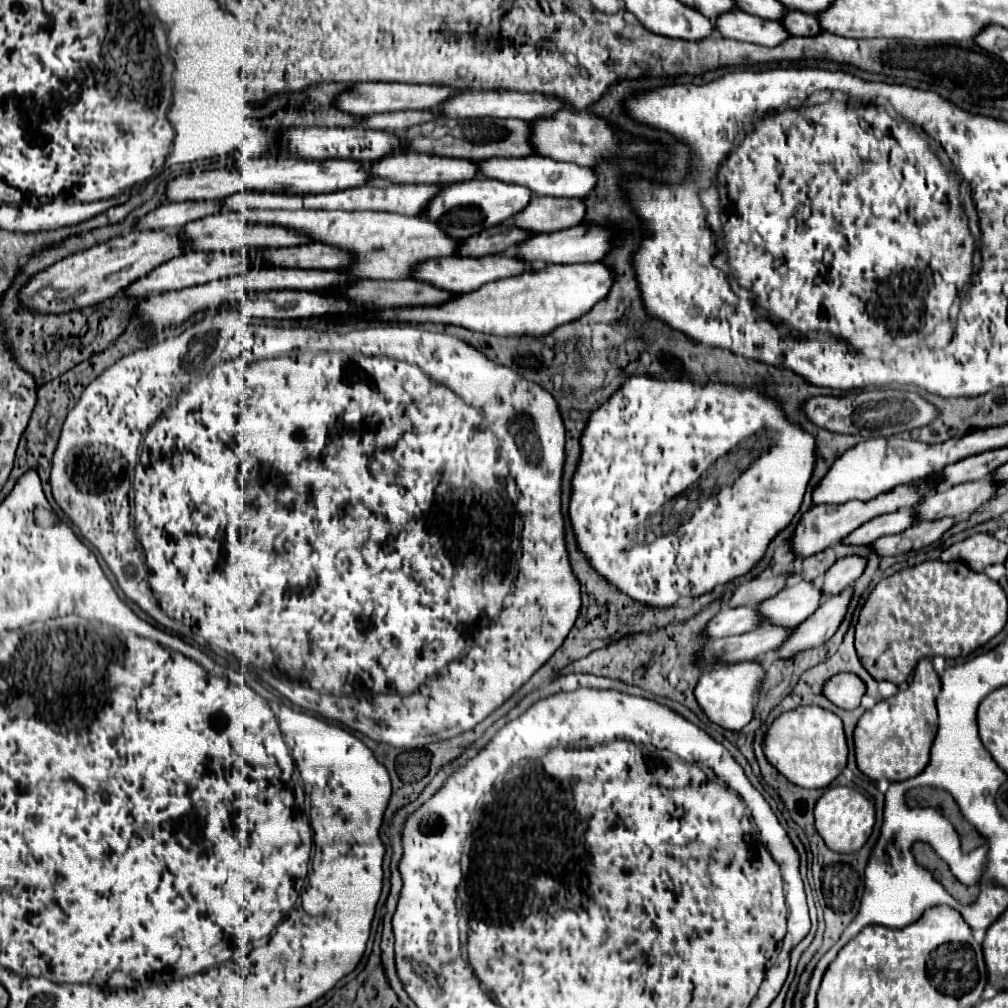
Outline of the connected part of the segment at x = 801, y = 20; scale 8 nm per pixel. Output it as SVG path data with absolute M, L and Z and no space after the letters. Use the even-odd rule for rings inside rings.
M787 11L787 17L783 17L783 23L787 25L787 31L795 37L815 37L823 31L815 15L807 15L799 11Z

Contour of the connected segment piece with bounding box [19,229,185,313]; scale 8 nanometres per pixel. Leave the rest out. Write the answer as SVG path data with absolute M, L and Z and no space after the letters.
M133 229L129 235L123 235L123 237L113 237L109 239L107 243L101 243L101 245L95 245L87 251L81 251L81 253L75 253L71 257L65 257L63 261L55 263L53 267L45 269L43 273L35 275L27 287L19 293L19 299L23 305L27 305L29 309L35 309L35 311L43 311L43 313L65 313L67 309L79 309L79 305L95 305L95 301L105 301L109 297L115 297L119 293L123 293L131 283L147 277L153 269L157 269L159 265L179 257L185 253L185 243L181 241L179 233L177 231L139 231L139 229Z

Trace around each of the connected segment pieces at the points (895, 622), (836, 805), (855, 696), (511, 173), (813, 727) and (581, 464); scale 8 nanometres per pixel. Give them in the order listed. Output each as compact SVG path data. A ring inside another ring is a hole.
M925 561L911 569L903 569L893 577L883 579L867 599L861 609L857 631L855 631L855 647L859 653L859 661L863 667L877 679L889 679L893 683L905 683L917 661L927 657L945 657L959 659L967 657L977 647L985 645L993 639L1007 623L1007 595L1001 585L989 579L985 573L975 573L967 569L961 561L943 563L943 561Z
M829 787L815 805L815 827L825 839L827 847L837 853L855 853L871 837L875 825L875 805L863 793L851 787Z
M839 673L825 683L825 697L841 709L857 709L865 695L865 683L855 673Z
M493 157L487 161L479 161L481 175L489 179L497 179L503 183L515 183L529 187L537 195L551 195L551 197L579 197L585 199L593 193L599 177L593 169L573 165L573 163L563 163L563 161L553 161L549 157L521 157L521 159L505 159L505 157Z
M797 707L779 715L769 727L765 741L765 755L775 769L791 783L805 789L825 789L829 783L841 775L847 765L847 739L843 731L843 721L821 707Z
M651 373L627 377L623 385L599 409L591 411L587 425L579 437L579 445L581 445L581 453L579 453L577 469L571 479L571 495L569 495L569 519L577 547L601 579L605 579L611 587L615 587L619 593L627 595L629 599L639 601L653 609L675 607L681 597L699 597L711 593L715 585L727 585L729 581L747 575L751 569L755 569L755 565L765 557L769 543L783 529L791 525L795 513L799 511L799 505L803 503L803 495L807 491L817 461L815 437L809 431L805 431L801 425L787 419L781 401L777 397L769 397L755 387L737 387L733 383L721 383L721 381L693 383L689 379L659 379ZM677 389L681 391L679 397L673 395ZM631 527L637 527L635 541L627 541L627 533L631 533Z

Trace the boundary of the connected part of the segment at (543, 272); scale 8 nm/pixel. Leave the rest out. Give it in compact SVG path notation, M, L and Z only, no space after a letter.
M577 263L577 265L549 265L523 277L509 277L483 285L479 291L455 295L447 305L439 307L413 307L413 309L383 309L365 315L379 321L405 321L405 323L447 323L459 325L471 331L489 335L543 335L557 325L569 323L587 313L597 301L607 297L617 275L601 263Z

